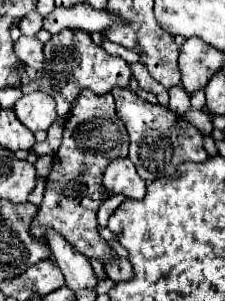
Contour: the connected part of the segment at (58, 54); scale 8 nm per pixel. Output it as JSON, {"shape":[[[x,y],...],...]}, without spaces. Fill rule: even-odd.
{"shape":[[[61,30],[59,34],[51,36],[51,40],[45,44],[45,62],[43,62],[41,76],[49,78],[51,90],[59,92],[73,106],[77,100],[77,94],[83,88],[89,88],[97,96],[107,94],[113,88],[127,88],[131,80],[131,70],[123,58],[111,56],[101,46],[93,44],[87,32]]]}

